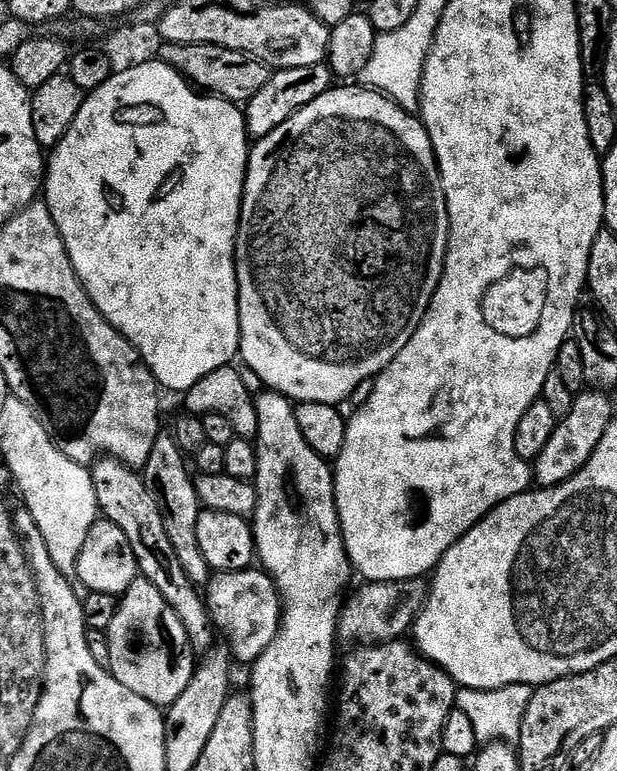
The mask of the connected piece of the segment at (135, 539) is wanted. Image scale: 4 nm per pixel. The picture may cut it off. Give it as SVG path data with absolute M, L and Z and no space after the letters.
M108 458L108 468L102 468L100 472L108 474L108 484L98 486L96 489L96 502L98 506L106 506L103 513L107 519L122 529L126 534L126 538L130 542L130 546L134 550L134 558L136 559L136 567L139 575L143 579L149 580L152 574L158 572L158 568L166 568L168 563L174 566L170 572L162 572L162 578L158 578L158 582L166 582L172 578L180 578L185 569L181 568L179 563L174 559L172 548L166 545L168 532L162 528L163 513L156 505L156 500L148 492L141 492L139 484L141 481L141 473L139 471L131 472L124 465L125 461L120 458Z

